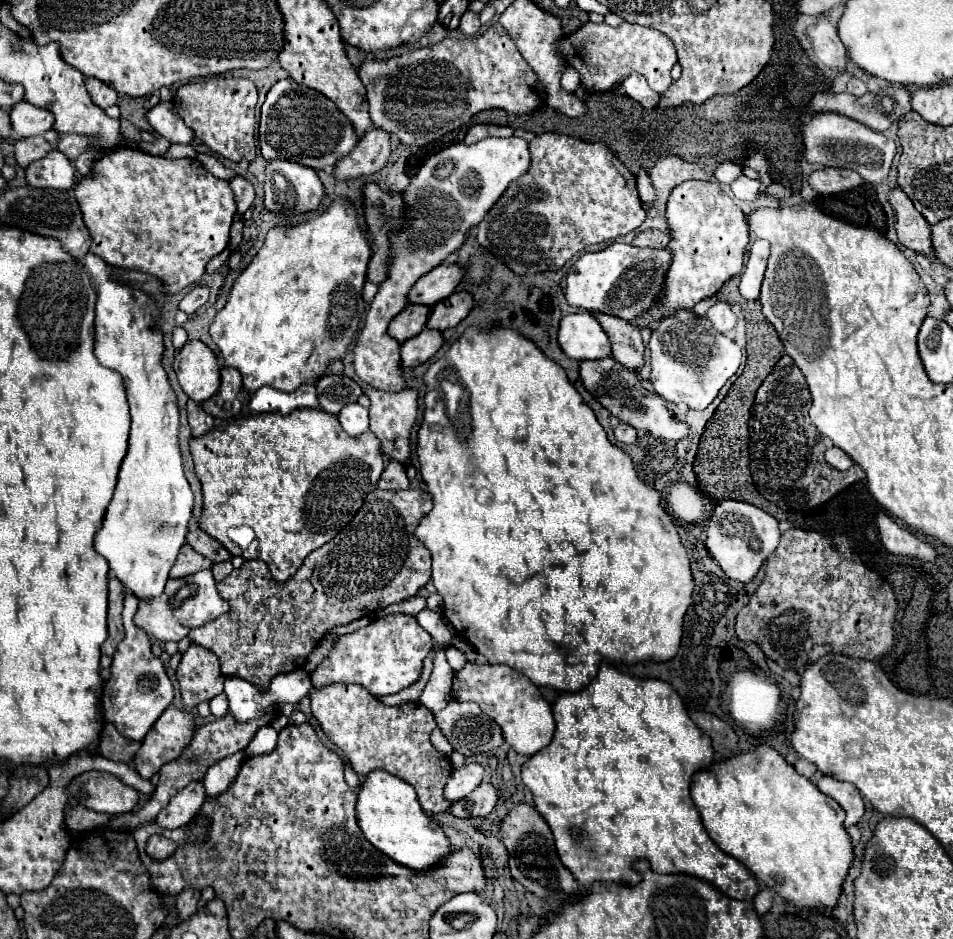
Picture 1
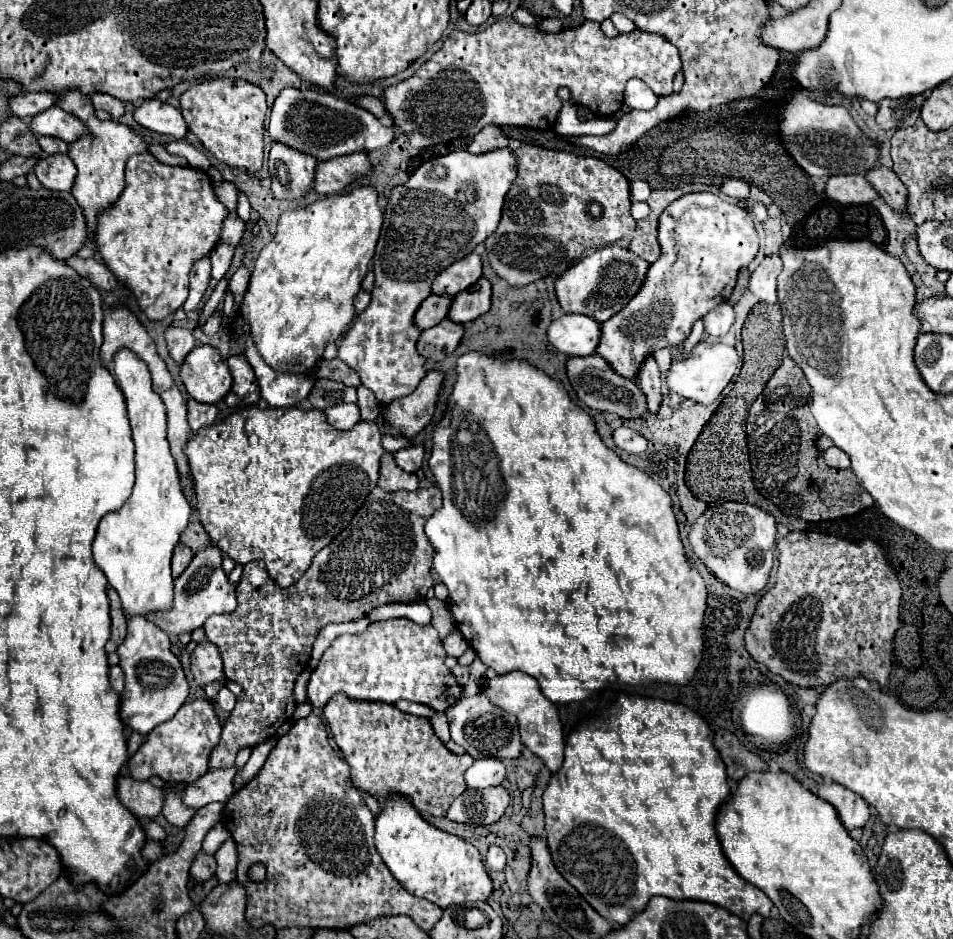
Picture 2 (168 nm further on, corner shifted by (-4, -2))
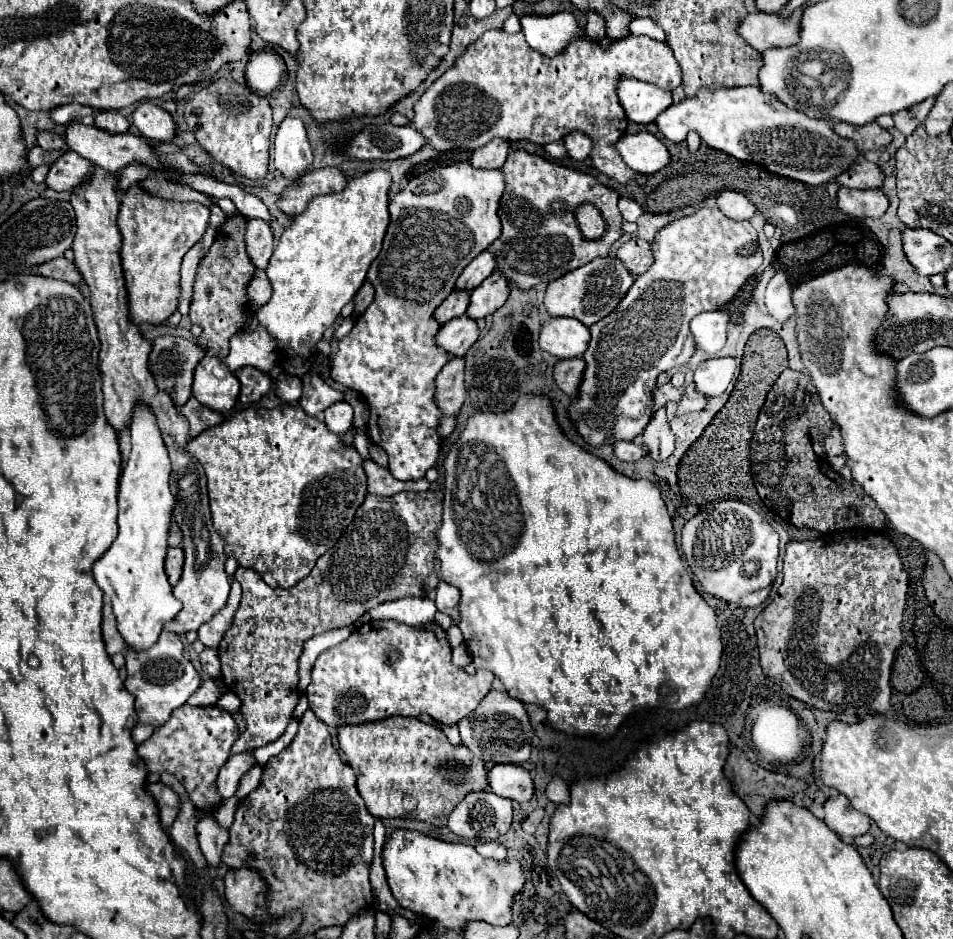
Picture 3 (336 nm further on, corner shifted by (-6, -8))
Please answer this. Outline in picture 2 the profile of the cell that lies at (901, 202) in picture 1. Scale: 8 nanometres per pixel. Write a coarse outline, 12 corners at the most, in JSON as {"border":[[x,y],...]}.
{"border":[[878,166],[866,178],[886,204],[906,212],[906,186],[892,170]]}

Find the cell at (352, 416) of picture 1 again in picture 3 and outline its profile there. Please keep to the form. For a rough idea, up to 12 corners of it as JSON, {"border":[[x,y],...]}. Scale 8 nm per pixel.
{"border":[[334,402],[324,410],[328,430],[344,434],[352,426],[352,406]]}

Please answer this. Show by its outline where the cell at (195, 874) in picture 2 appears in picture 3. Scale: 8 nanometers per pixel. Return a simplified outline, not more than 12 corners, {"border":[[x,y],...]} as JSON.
{"border":[[202,816],[196,824],[200,850],[210,866],[220,864],[228,830]]}

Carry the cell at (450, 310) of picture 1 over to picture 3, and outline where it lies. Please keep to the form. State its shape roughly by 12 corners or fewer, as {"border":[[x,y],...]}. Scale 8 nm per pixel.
{"border":[[494,272],[472,292],[466,314],[486,318],[504,306],[508,280]]}

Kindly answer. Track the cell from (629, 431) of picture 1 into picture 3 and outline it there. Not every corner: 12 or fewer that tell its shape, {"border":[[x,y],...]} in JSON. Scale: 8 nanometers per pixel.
{"border":[[614,442],[614,454],[622,462],[644,456],[638,442]]}

